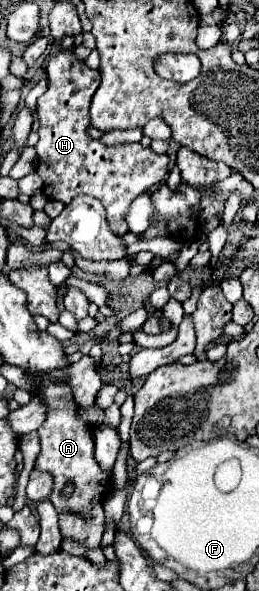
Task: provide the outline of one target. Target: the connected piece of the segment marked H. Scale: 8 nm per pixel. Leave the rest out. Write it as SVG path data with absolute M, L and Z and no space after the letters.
M59 51L49 59L47 65L49 89L37 101L39 115L39 141L35 145L39 155L37 173L43 179L43 193L49 199L69 203L81 193L99 199L107 211L107 223L117 235L127 231L125 213L131 201L145 193L149 187L159 185L167 175L169 157L157 155L141 143L105 147L85 135L89 123L91 97L99 87L99 71L87 69L73 51Z

